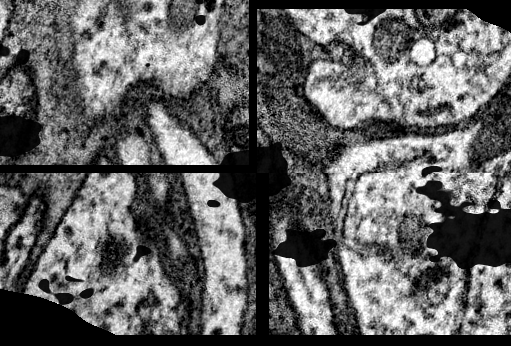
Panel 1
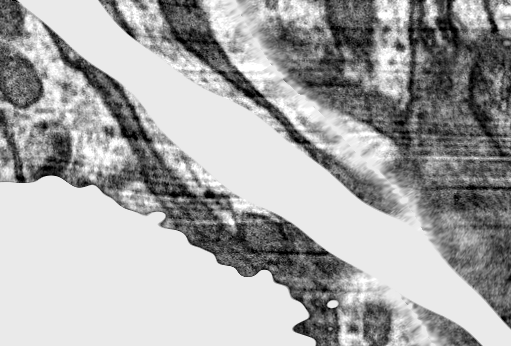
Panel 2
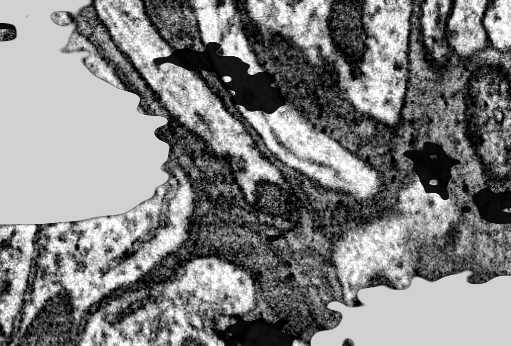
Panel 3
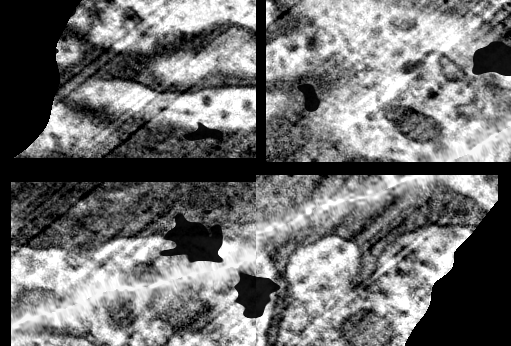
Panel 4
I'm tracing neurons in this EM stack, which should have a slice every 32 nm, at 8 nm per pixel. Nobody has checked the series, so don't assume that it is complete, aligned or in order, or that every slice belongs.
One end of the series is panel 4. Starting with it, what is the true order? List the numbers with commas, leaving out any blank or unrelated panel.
4, 1, 3, 2

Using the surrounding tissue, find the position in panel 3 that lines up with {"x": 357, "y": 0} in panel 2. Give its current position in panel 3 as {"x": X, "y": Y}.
{"x": 356, "y": 17}

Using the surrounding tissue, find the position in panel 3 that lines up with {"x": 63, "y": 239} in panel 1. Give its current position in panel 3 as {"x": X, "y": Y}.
{"x": 398, "y": 22}

